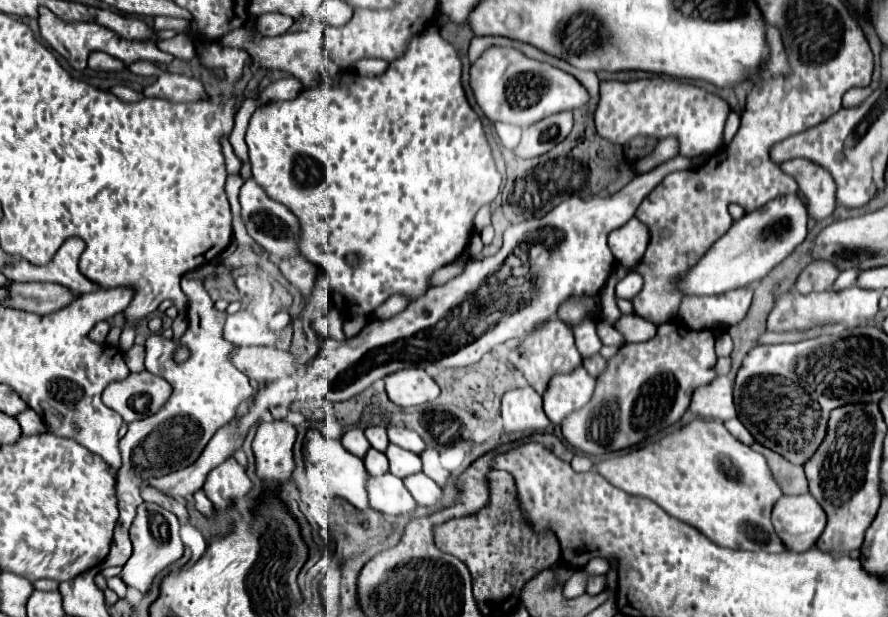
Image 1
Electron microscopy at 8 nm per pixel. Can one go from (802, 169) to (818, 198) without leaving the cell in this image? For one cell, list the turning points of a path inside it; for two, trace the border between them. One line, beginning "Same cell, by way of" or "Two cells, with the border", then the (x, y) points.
Same cell, by way of (817, 198)

